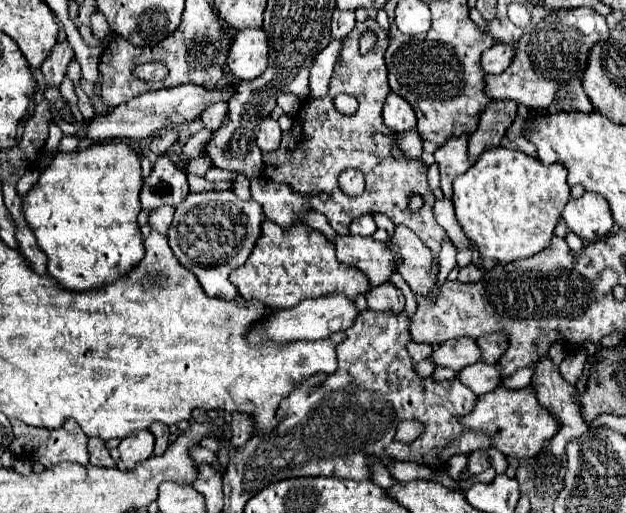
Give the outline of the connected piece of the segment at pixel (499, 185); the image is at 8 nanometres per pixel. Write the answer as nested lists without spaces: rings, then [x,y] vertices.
[[[511,148],[485,150],[479,160],[453,182],[453,204],[457,222],[477,246],[481,258],[513,262],[529,258],[551,242],[553,230],[569,200],[567,168],[563,164],[543,166]]]

